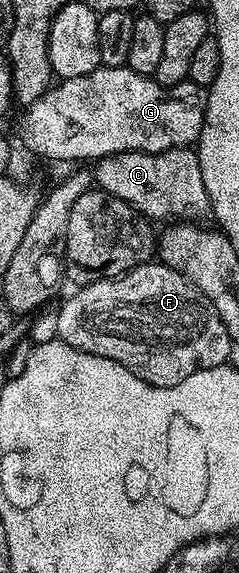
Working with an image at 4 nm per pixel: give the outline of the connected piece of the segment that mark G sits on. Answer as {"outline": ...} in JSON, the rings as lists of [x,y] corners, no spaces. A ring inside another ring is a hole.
{"outline":[[[100,65],[93,73],[85,73],[85,77],[73,77],[56,82],[50,91],[47,91],[40,99],[26,104],[23,116],[19,119],[19,139],[35,155],[44,155],[47,159],[91,159],[98,161],[107,155],[116,155],[126,151],[144,151],[145,153],[161,153],[168,151],[170,147],[191,147],[198,144],[199,134],[203,128],[203,118],[207,108],[207,91],[196,83],[184,81],[173,85],[170,89],[163,87],[154,77],[138,75],[130,67],[104,67]]]}

